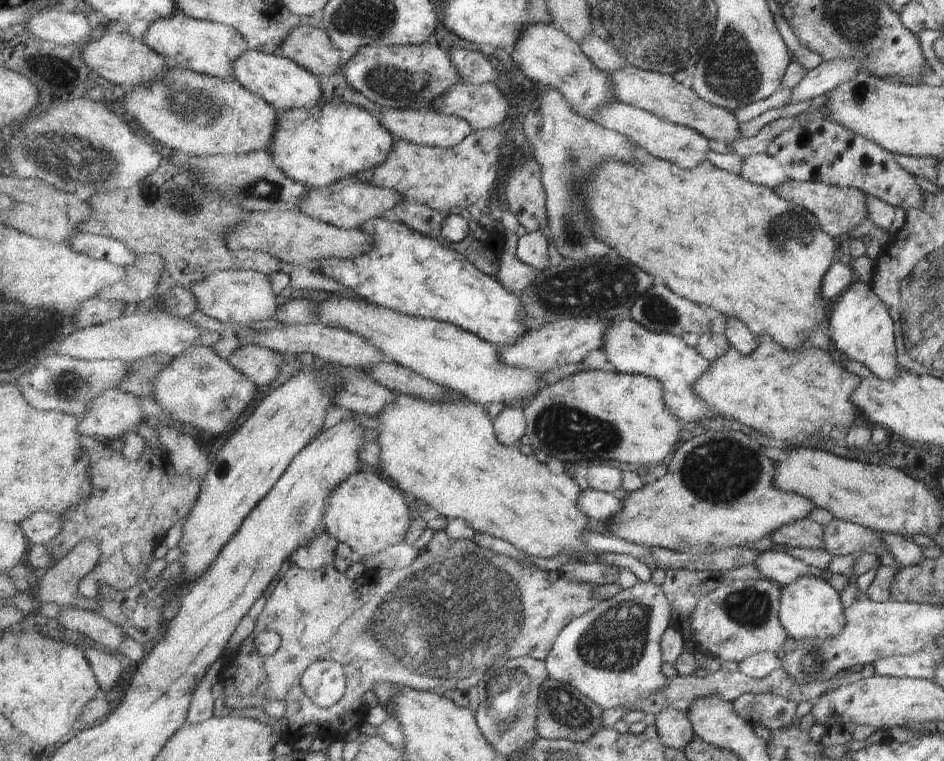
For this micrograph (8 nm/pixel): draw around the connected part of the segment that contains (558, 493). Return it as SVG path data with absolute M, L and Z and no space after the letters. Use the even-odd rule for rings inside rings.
M457 392L440 401L398 393L398 397L376 416L376 442L381 450L379 467L397 482L402 492L423 500L440 516L449 521L460 518L473 531L503 539L523 553L551 558L561 552L580 552L584 553L586 562L593 561L597 554L603 554L587 548L581 540L585 532L590 532L591 518L581 512L577 502L583 492L579 484L567 476L566 470L553 474L545 463L542 464L532 455L525 456L519 448L505 446L497 439L492 419L484 405Z

